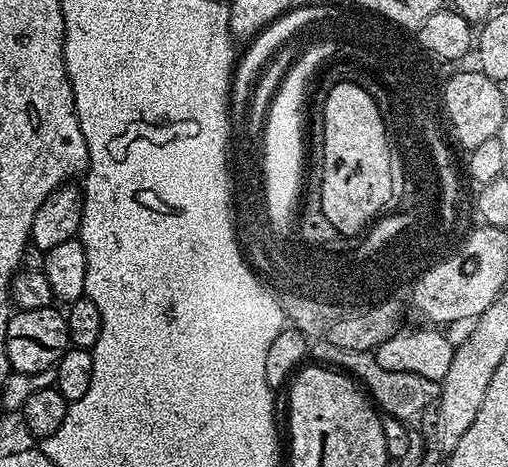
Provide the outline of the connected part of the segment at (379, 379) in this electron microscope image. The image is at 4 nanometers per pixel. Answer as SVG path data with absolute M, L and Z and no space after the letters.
M334 349L332 354L334 360L338 362L336 365L342 371L352 375L367 391L368 397L385 414L395 416L395 420L404 422L410 428L416 427L423 420L423 412L427 412L427 408L434 405L440 399L440 381L427 380L427 376L419 376L415 372L407 372L406 370L403 372L391 372L391 368L383 368L383 364L379 364L379 360L368 349Z

